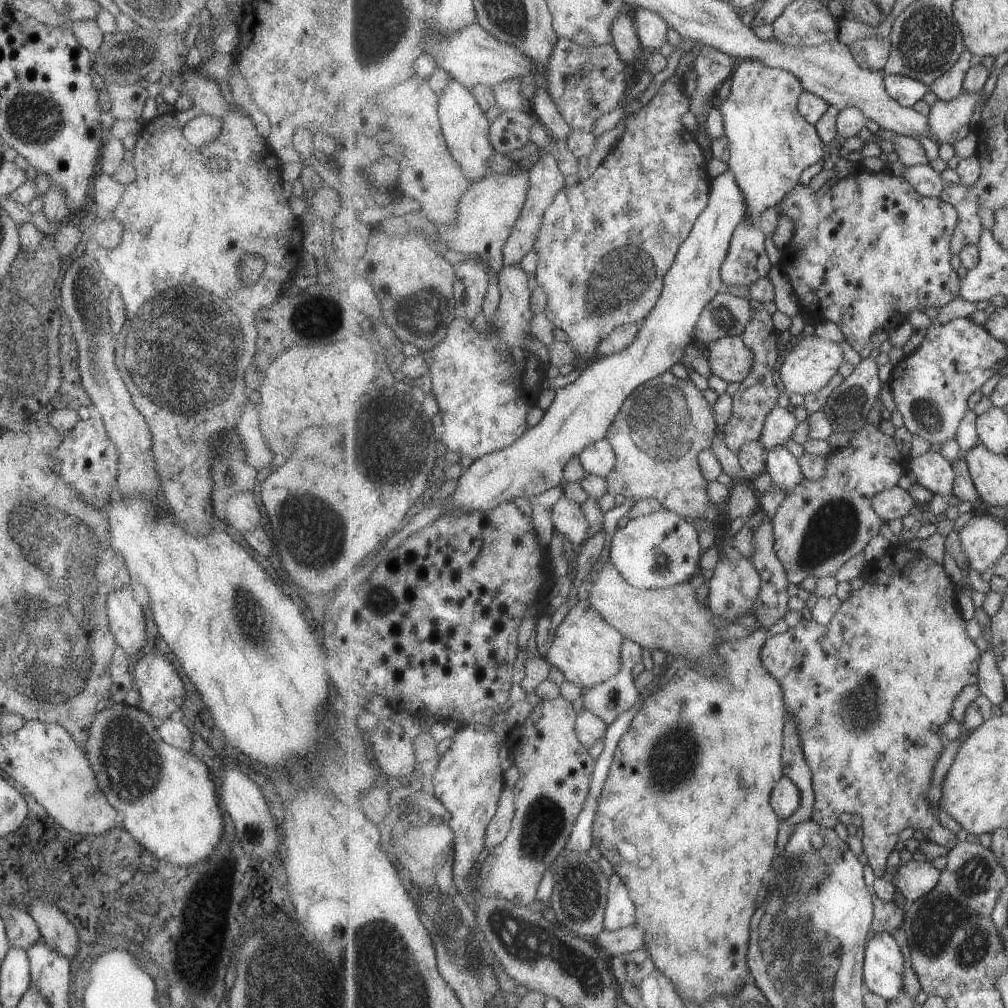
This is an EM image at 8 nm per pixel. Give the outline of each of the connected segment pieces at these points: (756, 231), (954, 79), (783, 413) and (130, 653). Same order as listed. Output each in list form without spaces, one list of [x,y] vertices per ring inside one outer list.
[[[747,222],[737,226],[728,257],[722,266],[725,286],[750,287],[760,278],[767,277],[773,267],[765,248],[763,230]]]
[[[965,49],[955,66],[939,77],[931,86],[930,90],[944,101],[955,100],[964,90],[964,80],[971,67],[978,58],[969,50]]]
[[[776,406],[767,415],[764,429],[760,440],[762,445],[767,449],[775,449],[777,445],[781,445],[794,433],[794,428],[799,424],[797,416],[793,412],[789,412],[787,408]]]
[[[117,589],[106,596],[108,627],[116,646],[128,658],[136,658],[145,646],[145,619],[131,589]]]

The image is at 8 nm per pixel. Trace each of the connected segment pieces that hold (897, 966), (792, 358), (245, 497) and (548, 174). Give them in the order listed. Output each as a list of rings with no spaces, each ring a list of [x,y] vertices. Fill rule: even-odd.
[[[891,933],[874,934],[868,942],[864,981],[869,990],[890,1003],[905,988],[905,956]]]
[[[813,336],[803,337],[795,344],[793,351],[784,358],[781,370],[781,380],[787,393],[806,395],[816,393],[832,381],[833,375],[840,372],[841,365],[845,362],[843,349],[840,344],[828,341],[823,337]]]
[[[249,491],[238,492],[227,499],[227,524],[237,532],[253,530],[259,525],[261,514],[257,512],[257,504],[253,501],[253,494]]]
[[[542,152],[535,157],[535,163],[529,170],[531,186],[528,192],[528,200],[504,246],[505,267],[521,266],[523,259],[534,249],[542,229],[543,215],[547,208],[553,204],[558,192],[565,187],[565,174],[558,163],[558,158],[551,153]]]

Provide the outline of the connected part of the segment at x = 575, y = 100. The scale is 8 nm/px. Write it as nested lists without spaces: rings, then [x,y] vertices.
[[[566,38],[559,40],[547,70],[549,90],[557,108],[573,129],[591,131],[601,116],[623,104],[628,89],[623,76],[625,68],[627,64],[614,43],[581,46]]]

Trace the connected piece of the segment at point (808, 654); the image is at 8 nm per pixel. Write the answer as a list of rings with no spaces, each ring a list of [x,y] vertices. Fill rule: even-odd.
[[[899,551],[895,552],[895,556],[886,554],[876,561],[866,563],[861,577],[864,580],[864,585],[860,589],[852,591],[848,599],[842,602],[839,612],[829,624],[819,624],[813,618],[803,619],[794,627],[789,628],[788,631],[770,636],[764,644],[761,656],[765,668],[783,686],[784,704],[800,728],[804,753],[813,771],[814,789],[816,790],[816,805],[814,806],[812,820],[821,826],[832,829],[839,822],[839,816],[843,812],[857,813],[862,819],[861,831],[858,834],[861,838],[862,852],[868,858],[868,864],[871,866],[875,878],[878,879],[886,876],[888,858],[895,850],[895,844],[899,842],[899,834],[905,828],[914,829],[912,837],[918,843],[928,840],[950,850],[955,848],[959,842],[956,832],[944,828],[933,812],[932,804],[928,800],[928,790],[932,787],[932,778],[937,761],[946,747],[946,740],[941,735],[941,726],[951,720],[953,702],[961,694],[961,690],[965,686],[977,686],[982,650],[975,644],[975,641],[967,636],[967,622],[960,611],[956,592],[957,585],[947,576],[945,566],[942,563],[933,562],[931,558],[927,558],[921,552]],[[873,676],[879,678],[879,684],[883,688],[883,696],[877,694],[877,690],[873,694]]]

